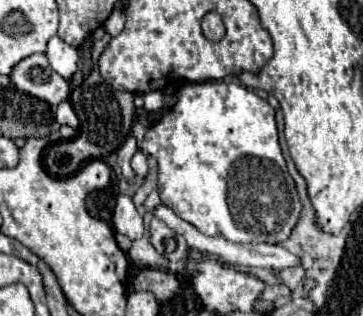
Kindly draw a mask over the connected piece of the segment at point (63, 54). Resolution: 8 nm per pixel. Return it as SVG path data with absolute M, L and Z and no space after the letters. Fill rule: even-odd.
M52 37L48 41L48 49L46 49L46 57L52 65L52 69L64 77L70 79L76 73L76 63L78 63L78 51L70 45L66 45L60 37Z

